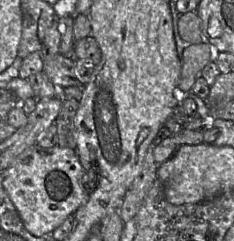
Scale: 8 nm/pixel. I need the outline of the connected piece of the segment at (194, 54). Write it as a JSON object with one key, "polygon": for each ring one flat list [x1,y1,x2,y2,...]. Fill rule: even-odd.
{"polygon":[[203,42,188,45,182,54,178,88,190,92,202,69,211,61,210,46]]}

